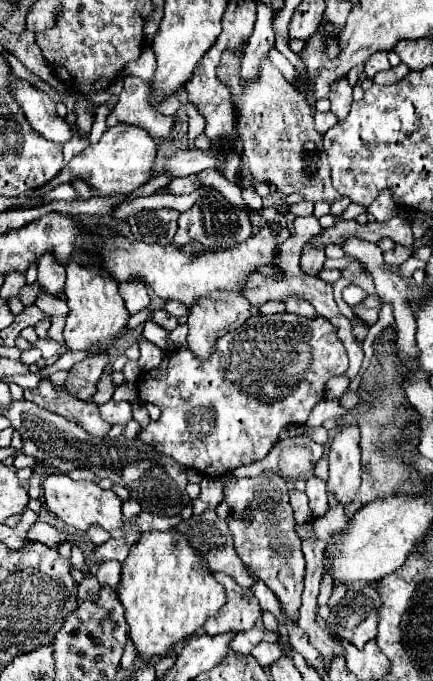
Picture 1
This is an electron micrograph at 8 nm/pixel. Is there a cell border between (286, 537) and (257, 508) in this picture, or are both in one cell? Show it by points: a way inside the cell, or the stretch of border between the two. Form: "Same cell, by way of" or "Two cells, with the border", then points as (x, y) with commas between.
Same cell, by way of (268, 525)

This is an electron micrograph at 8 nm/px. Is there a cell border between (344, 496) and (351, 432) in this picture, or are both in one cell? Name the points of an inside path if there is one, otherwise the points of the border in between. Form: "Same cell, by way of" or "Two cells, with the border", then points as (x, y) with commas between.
Same cell, by way of (352, 473)

